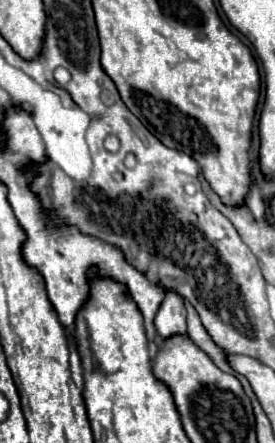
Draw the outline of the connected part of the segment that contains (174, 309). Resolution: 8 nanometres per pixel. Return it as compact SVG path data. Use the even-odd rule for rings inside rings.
M165 294L165 300L155 316L155 328L159 338L163 340L173 336L185 336L185 306L179 294Z

